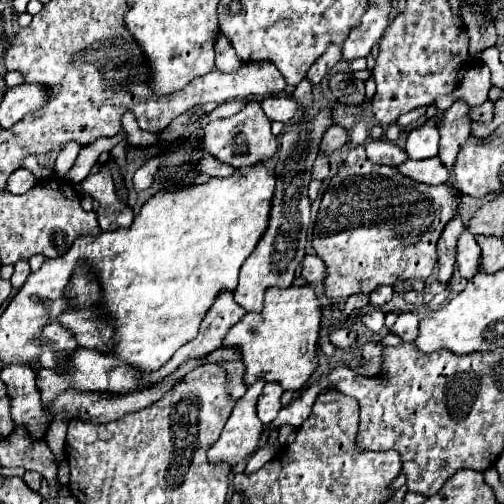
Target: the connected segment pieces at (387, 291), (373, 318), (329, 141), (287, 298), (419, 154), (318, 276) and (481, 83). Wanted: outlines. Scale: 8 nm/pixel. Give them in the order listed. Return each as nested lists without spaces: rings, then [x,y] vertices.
[[[380,286],[380,288],[376,288],[370,294],[370,306],[372,308],[382,308],[384,304],[388,304],[392,300],[392,294],[394,294],[392,286]]]
[[[378,309],[364,313],[362,316],[358,316],[358,318],[360,318],[362,324],[366,324],[366,327],[373,332],[378,332],[384,326],[385,322],[385,314]]]
[[[336,124],[330,126],[330,128],[326,130],[326,134],[324,134],[324,138],[322,138],[320,154],[326,156],[326,158],[330,158],[346,140],[348,140],[348,132],[346,132],[344,128],[340,128],[340,126],[336,126]]]
[[[310,286],[268,288],[264,294],[264,308],[260,312],[248,312],[224,338],[224,346],[238,346],[242,350],[242,362],[246,366],[246,384],[264,378],[278,382],[284,390],[298,392],[306,386],[314,370],[318,368],[316,344],[320,338],[322,306],[316,292]]]
[[[424,126],[424,130],[412,130],[406,138],[406,154],[408,158],[424,160],[438,154],[438,130],[432,126]]]
[[[306,256],[302,264],[302,276],[308,284],[324,284],[326,276],[326,264],[318,256]]]
[[[474,62],[466,70],[458,88],[454,92],[450,92],[448,96],[440,96],[434,106],[438,110],[448,110],[456,100],[466,102],[468,106],[478,106],[488,98],[490,86],[492,86],[490,84],[490,68],[482,62]]]

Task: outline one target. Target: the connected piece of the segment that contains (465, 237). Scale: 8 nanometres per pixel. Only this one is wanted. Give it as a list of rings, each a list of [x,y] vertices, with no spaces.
[[[464,230],[456,242],[456,266],[460,276],[470,280],[478,272],[478,264],[480,264],[480,248],[474,236],[468,230]]]

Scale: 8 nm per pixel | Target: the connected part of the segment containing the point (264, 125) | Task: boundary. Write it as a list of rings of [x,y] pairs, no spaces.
[[[250,100],[238,114],[210,122],[204,128],[202,146],[208,154],[212,154],[214,158],[218,158],[226,164],[232,164],[238,168],[248,168],[248,166],[256,166],[256,164],[270,160],[274,156],[274,152],[278,150],[278,140],[270,132],[270,120],[264,116],[260,102]]]

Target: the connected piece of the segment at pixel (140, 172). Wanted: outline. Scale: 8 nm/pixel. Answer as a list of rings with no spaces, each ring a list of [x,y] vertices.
[[[153,158],[135,172],[133,184],[137,192],[141,192],[151,186],[158,168],[160,168],[160,158]]]

